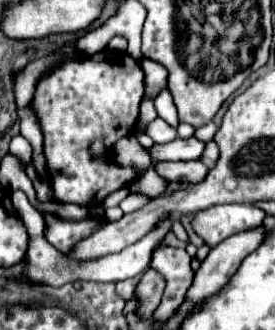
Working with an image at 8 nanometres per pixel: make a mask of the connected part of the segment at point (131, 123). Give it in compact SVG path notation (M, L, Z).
M77 40L63 44L55 54L61 56L59 64L55 64L35 86L35 94L31 100L31 110L43 132L43 148L47 156L49 180L55 190L55 200L59 202L75 202L79 206L97 208L111 192L129 186L137 176L137 168L121 166L113 160L113 146L117 140L135 132L135 122L139 116L139 102L145 94L143 70L141 64L131 58L127 52L101 50L97 54L79 54Z

